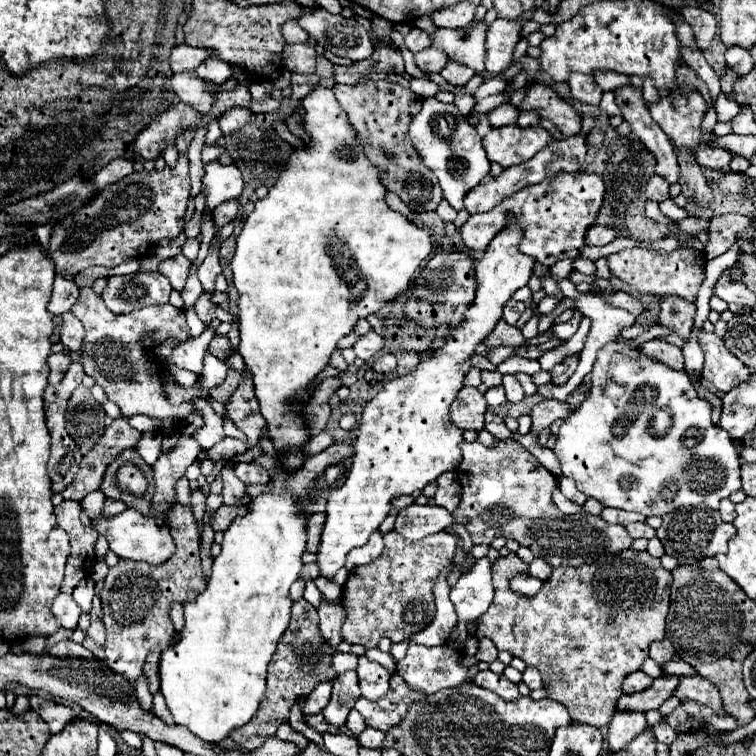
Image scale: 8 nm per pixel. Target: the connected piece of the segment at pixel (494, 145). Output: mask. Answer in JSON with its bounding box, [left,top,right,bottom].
[483,124,551,168]

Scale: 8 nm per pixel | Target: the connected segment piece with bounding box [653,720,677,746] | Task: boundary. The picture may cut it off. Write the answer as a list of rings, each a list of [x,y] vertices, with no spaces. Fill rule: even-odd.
[[[661,720],[659,724],[655,724],[653,726],[653,730],[655,730],[655,738],[659,740],[659,742],[663,742],[663,744],[671,744],[671,742],[675,742],[675,738],[677,738],[677,734],[675,734],[675,730],[671,730],[667,724],[665,724],[665,720]]]

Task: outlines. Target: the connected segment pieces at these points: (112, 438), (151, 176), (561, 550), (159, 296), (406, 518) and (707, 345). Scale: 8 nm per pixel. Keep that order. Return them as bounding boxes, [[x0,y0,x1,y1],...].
[[61,418,141,502],[49,154,189,278],[455,438,633,566],[103,272,171,314],[395,504,455,540],[699,330,749,393]]

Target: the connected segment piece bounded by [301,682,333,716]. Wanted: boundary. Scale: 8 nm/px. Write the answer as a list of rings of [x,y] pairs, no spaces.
[[[325,682],[325,684],[319,684],[319,686],[315,686],[315,690],[307,696],[307,700],[303,702],[303,714],[305,716],[311,716],[311,714],[317,714],[317,712],[321,712],[325,706],[327,706],[327,702],[329,702],[329,696],[331,696],[331,682]]]

